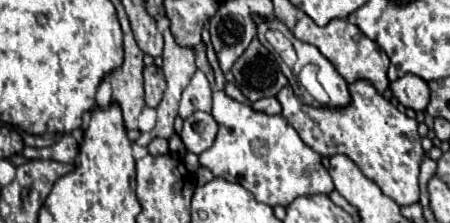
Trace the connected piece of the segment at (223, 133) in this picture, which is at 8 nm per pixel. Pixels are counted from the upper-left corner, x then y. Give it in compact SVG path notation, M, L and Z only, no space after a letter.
M209 24L202 29L202 41L206 42L207 58L213 68L218 90L214 92L214 108L212 116L216 118L220 130L214 140L214 146L200 154L200 166L208 168L214 176L224 178L228 182L240 184L254 194L258 202L268 206L288 206L298 196L308 194L330 194L334 184L326 168L322 166L320 154L308 148L298 132L286 124L286 120L278 116L268 116L264 112L256 112L246 104L240 104L224 94L224 76L220 74L216 54L212 50Z

